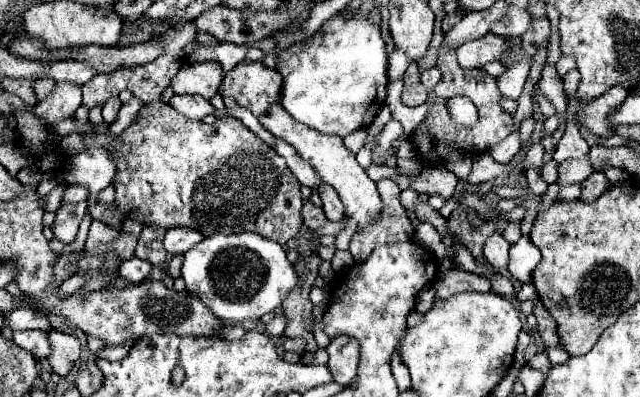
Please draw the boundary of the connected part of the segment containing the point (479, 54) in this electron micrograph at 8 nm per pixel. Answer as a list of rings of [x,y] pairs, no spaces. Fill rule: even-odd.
[[[487,33],[481,39],[473,39],[461,45],[457,49],[457,61],[463,69],[477,69],[489,61],[501,59],[507,47],[509,43],[503,37],[495,37],[493,33]]]

